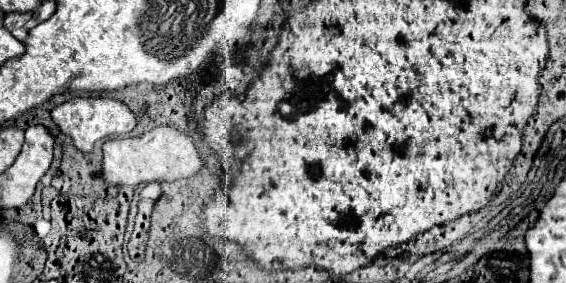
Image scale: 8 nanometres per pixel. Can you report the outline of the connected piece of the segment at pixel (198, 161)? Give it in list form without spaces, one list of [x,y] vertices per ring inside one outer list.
[[[156,127],[140,137],[114,139],[102,145],[102,179],[116,187],[138,187],[140,183],[162,183],[192,177],[204,165],[194,141],[174,127]]]

